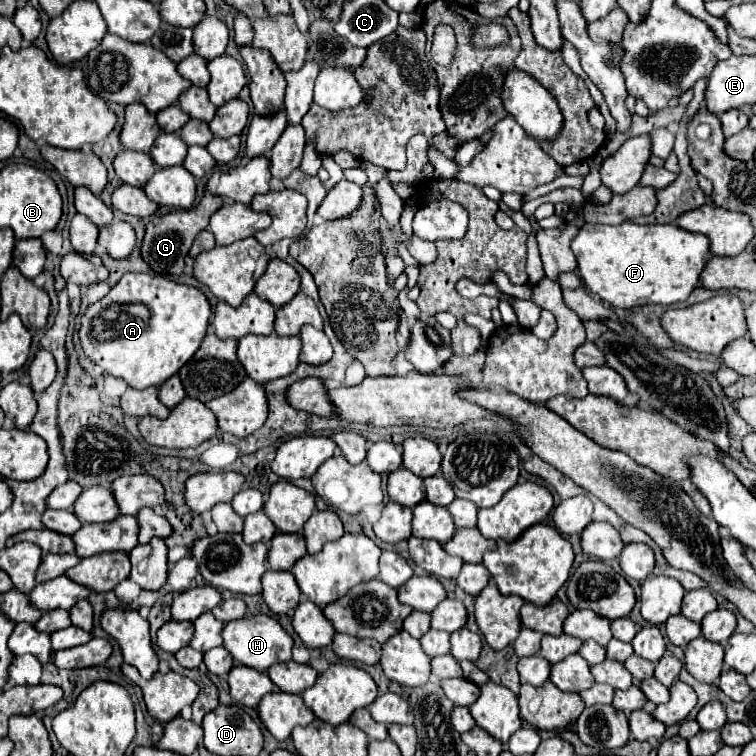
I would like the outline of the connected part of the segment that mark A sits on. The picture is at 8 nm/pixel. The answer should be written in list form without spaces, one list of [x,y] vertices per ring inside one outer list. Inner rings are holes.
[[[126,273],[112,291],[90,305],[82,317],[84,353],[108,375],[122,377],[134,389],[162,385],[200,347],[212,307],[206,295],[162,275]]]

